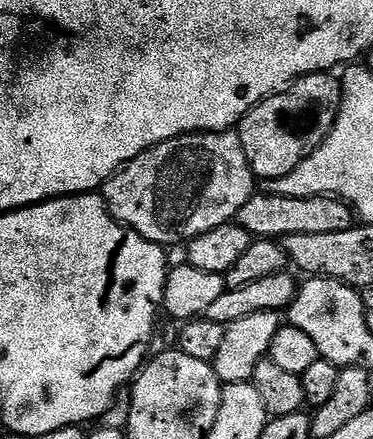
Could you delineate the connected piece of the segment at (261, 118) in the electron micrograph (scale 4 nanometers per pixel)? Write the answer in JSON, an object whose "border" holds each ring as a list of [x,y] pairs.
{"border":[[[314,72],[308,76],[300,76],[293,84],[288,84],[282,92],[275,93],[268,100],[263,100],[255,108],[249,109],[237,125],[241,138],[241,146],[245,150],[245,158],[249,158],[249,166],[253,174],[260,180],[276,180],[285,178],[285,174],[293,174],[313,150],[325,142],[325,138],[333,130],[339,117],[341,102],[343,101],[343,86],[334,75],[326,72]]]}

